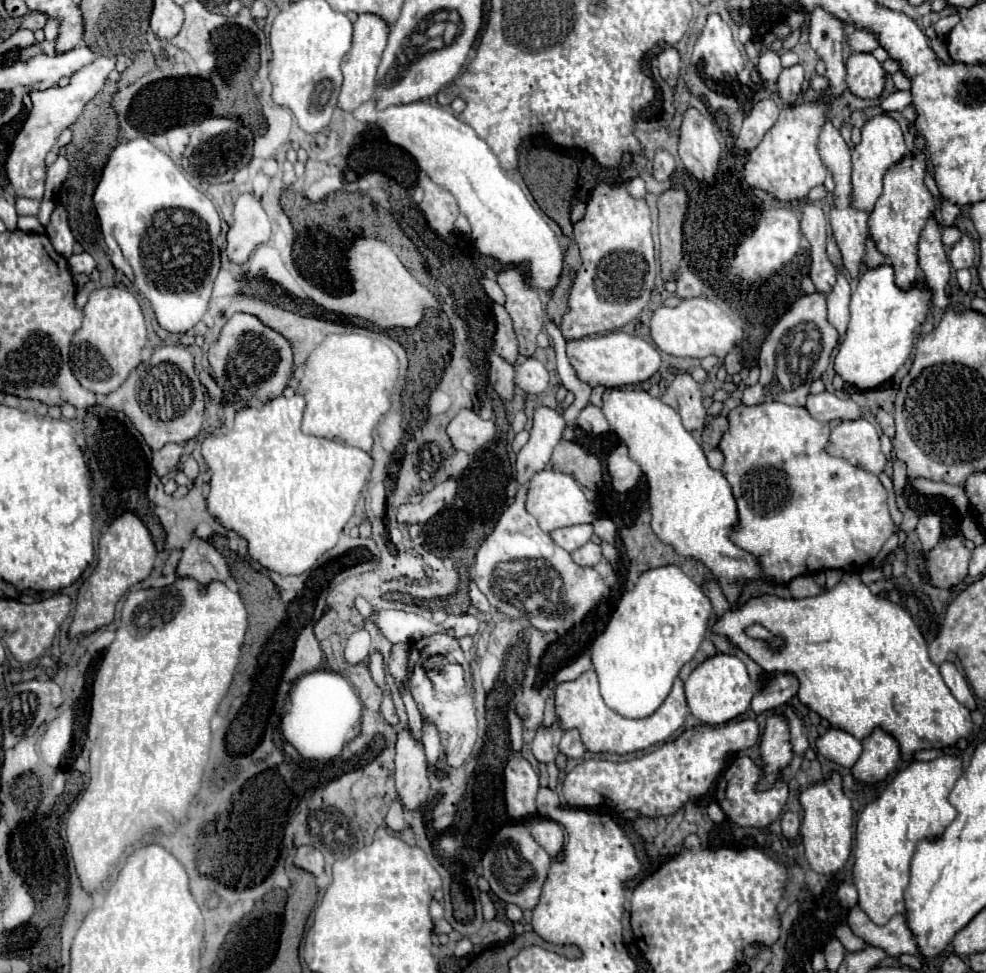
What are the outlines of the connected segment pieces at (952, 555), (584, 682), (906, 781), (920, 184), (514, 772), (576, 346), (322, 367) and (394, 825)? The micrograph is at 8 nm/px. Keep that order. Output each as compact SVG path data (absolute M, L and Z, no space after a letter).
M942 536L926 556L926 578L936 588L950 588L968 576L970 550L958 536Z
M590 668L580 674L576 680L568 680L558 684L556 688L556 712L562 722L562 728L576 728L582 734L582 742L590 752L612 752L612 754L632 754L638 750L646 750L658 742L668 740L682 724L688 712L688 704L684 700L684 682L676 678L672 692L664 700L664 704L650 716L630 720L610 710L598 690L596 672Z
M940 756L930 762L912 762L898 772L884 792L870 802L856 822L856 846L852 882L858 890L858 906L874 924L884 926L894 914L904 914L904 892L910 880L912 854L920 840L938 838L956 818L948 794L962 774L962 758Z
M916 134L914 152L906 154L884 174L884 192L880 194L868 218L870 236L874 238L874 242L878 242L878 250L882 250L882 254L886 254L890 264L894 266L898 286L914 286L918 278L918 258L916 258L918 236L936 210L936 200L924 184L924 176L926 176L924 150L926 150L926 140L920 134Z
M514 752L504 770L506 778L506 814L510 820L526 820L536 816L538 774L522 754Z
M610 332L596 338L582 338L568 342L568 358L578 372L578 378L588 382L590 386L616 388L626 384L638 384L654 376L660 368L660 352L658 348L634 334L626 332Z
M330 334L306 360L298 392L306 398L302 432L338 440L348 446L370 450L378 420L390 410L392 390L398 380L398 358L380 340L368 334Z
M400 800L392 802L388 814L386 814L386 826L392 828L394 832L402 832L406 828L406 820L404 820L404 806L400 804Z

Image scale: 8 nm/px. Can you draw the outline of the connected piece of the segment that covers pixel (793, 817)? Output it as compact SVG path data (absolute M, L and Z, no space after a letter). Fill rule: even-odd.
M786 812L782 816L782 834L788 840L796 840L800 836L800 816L798 814Z

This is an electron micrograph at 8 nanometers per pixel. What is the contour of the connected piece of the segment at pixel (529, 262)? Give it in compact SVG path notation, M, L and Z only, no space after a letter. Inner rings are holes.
M370 100L352 114L360 122L380 126L392 144L408 150L416 158L420 170L424 170L438 186L454 194L460 212L470 222L472 242L482 254L504 266L526 266L530 286L552 294L562 274L566 248L542 214L530 204L522 188L506 176L494 152L468 124L460 122L452 112L430 106L424 100L388 106L384 110L376 108L376 100Z

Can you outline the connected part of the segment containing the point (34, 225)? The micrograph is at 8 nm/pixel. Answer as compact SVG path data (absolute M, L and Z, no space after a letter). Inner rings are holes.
M20 216L18 218L18 228L26 230L26 232L34 232L34 234L44 234L44 226L40 224L40 220L36 216Z

